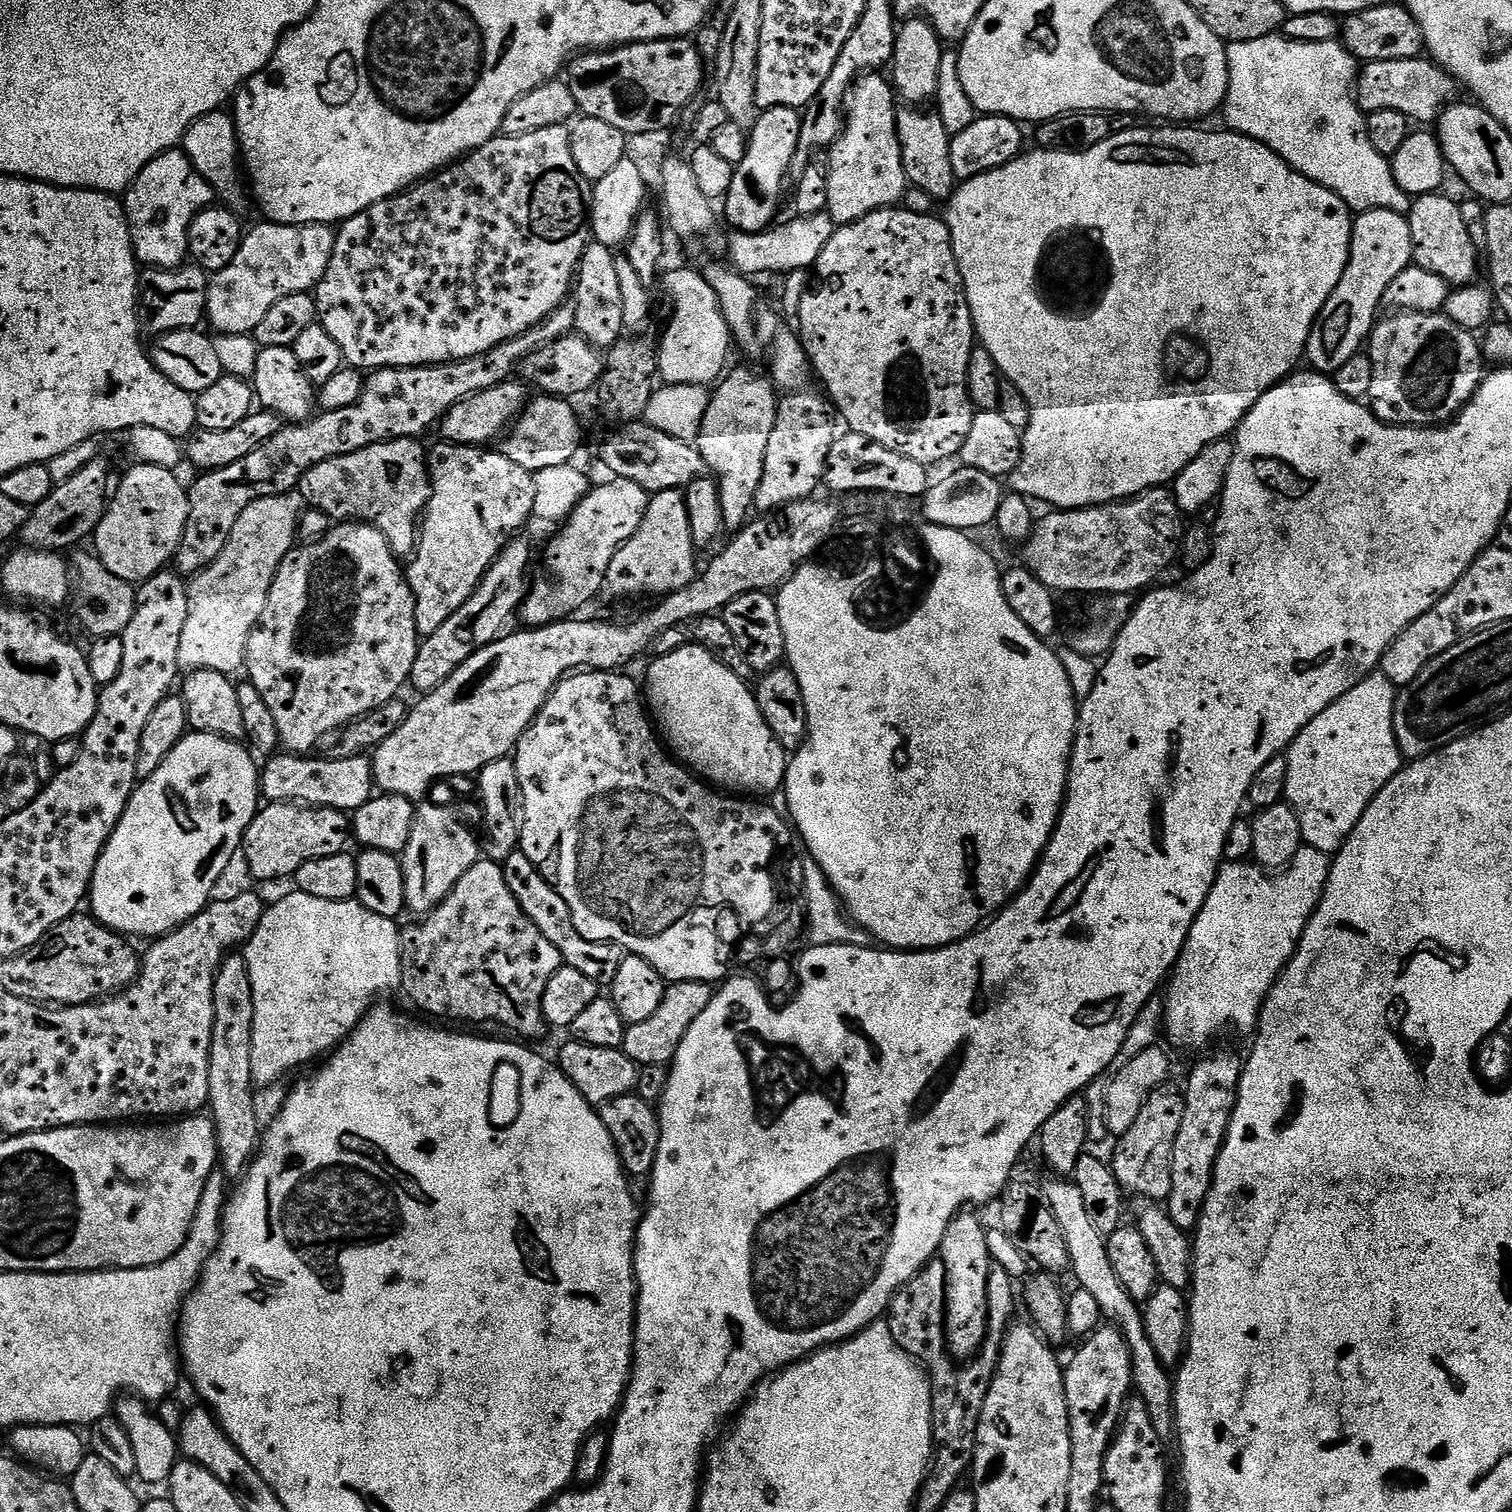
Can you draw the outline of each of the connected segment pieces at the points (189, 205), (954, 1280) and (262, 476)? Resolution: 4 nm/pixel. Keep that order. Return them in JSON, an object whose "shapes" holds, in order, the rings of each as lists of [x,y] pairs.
{"shapes":[[[[169,150],[154,157],[122,200],[137,261],[148,268],[181,267],[189,259],[188,231],[192,220],[213,200],[208,180],[198,174],[183,150]]],[[[961,1211],[950,1222],[938,1253],[938,1259],[944,1264],[944,1339],[948,1341],[949,1353],[960,1362],[973,1359],[988,1337],[988,1273],[994,1267],[985,1225],[980,1225],[979,1218],[970,1213]]],[[[565,302],[537,328],[531,328],[481,356],[458,360],[455,364],[431,364],[428,368],[375,369],[363,381],[363,392],[353,405],[333,412],[321,411],[305,423],[281,427],[270,442],[258,446],[254,454],[246,454],[246,458],[234,462],[234,466],[197,475],[197,480],[188,488],[188,524],[174,557],[175,571],[191,578],[210,567],[218,554],[222,554],[230,530],[234,530],[234,522],[238,522],[238,514],[242,514],[250,502],[299,489],[302,477],[318,466],[318,462],[354,454],[366,446],[387,440],[424,438],[453,406],[467,396],[490,390],[490,386],[498,386],[509,379],[528,355],[544,345],[573,335],[575,326],[575,303]]]]}

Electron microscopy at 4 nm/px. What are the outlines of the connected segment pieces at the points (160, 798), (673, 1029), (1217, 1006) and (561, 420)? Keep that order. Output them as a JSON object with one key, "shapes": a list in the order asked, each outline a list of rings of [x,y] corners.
{"shapes":[[[[189,731],[170,750],[166,762],[148,780],[137,783],[130,802],[96,863],[90,889],[91,915],[125,937],[159,938],[181,928],[213,899],[222,870],[242,848],[244,835],[262,804],[261,769],[243,743],[205,732]]],[[[678,982],[669,983],[664,989],[662,1006],[654,1010],[646,1022],[629,1024],[624,1029],[624,1047],[625,1052],[638,1066],[658,1066],[659,1064],[668,1066],[678,1054],[678,1046],[682,1046],[682,1038],[686,1038],[686,1030],[694,1026],[694,1018],[710,1006],[714,988],[712,984],[703,984],[702,982]]],[[[1307,846],[1301,847],[1299,854],[1295,856],[1292,863],[1276,875],[1269,874],[1265,869],[1252,862],[1228,862],[1221,867],[1220,872],[1216,876],[1214,886],[1198,914],[1198,918],[1190,926],[1184,949],[1180,952],[1180,957],[1176,960],[1176,967],[1172,969],[1170,979],[1166,984],[1166,992],[1168,988],[1168,1004],[1166,1000],[1166,1011],[1162,1016],[1162,1028],[1166,1036],[1169,1036],[1180,1048],[1205,1047],[1204,1049],[1207,1049],[1209,1047],[1207,1044],[1219,1032],[1224,1032],[1227,1028],[1233,1028],[1236,1032],[1255,1033],[1256,1026],[1260,1022],[1260,1009],[1264,1006],[1264,999],[1268,997],[1268,991],[1275,986],[1284,969],[1288,967],[1288,963],[1292,961],[1292,956],[1296,953],[1296,947],[1300,944],[1300,939],[1304,933],[1304,927],[1308,924],[1308,919],[1320,904],[1320,899],[1324,896],[1324,887],[1328,881],[1329,871],[1329,857],[1325,853],[1319,852],[1317,848],[1309,848]]],[[[540,394],[524,409],[520,419],[503,437],[502,451],[510,462],[522,466],[522,470],[533,474],[550,470],[550,466],[572,464],[580,448],[580,420],[569,401],[552,395]]]]}

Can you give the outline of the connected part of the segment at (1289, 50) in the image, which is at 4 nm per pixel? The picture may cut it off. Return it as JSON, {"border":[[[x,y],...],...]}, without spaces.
{"border":[[[1273,34],[1250,42],[1228,44],[1228,95],[1222,113],[1233,132],[1262,142],[1274,154],[1281,156],[1298,174],[1336,192],[1338,198],[1353,213],[1359,214],[1377,208],[1398,210],[1409,201],[1407,191],[1399,188],[1392,176],[1389,157],[1378,154],[1370,146],[1366,134],[1366,113],[1356,103],[1355,87],[1358,79],[1358,61],[1343,43],[1298,42],[1283,34]]]}

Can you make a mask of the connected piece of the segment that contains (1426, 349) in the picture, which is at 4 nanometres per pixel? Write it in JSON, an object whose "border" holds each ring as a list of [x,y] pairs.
{"border":[[[1440,312],[1388,315],[1392,316],[1385,320],[1383,317],[1375,325],[1366,344],[1366,355],[1374,366],[1374,382],[1370,382],[1366,397],[1372,413],[1384,424],[1398,424],[1406,428],[1434,428],[1455,420],[1482,383],[1484,356],[1480,353],[1479,342],[1475,340],[1477,337]]]}

